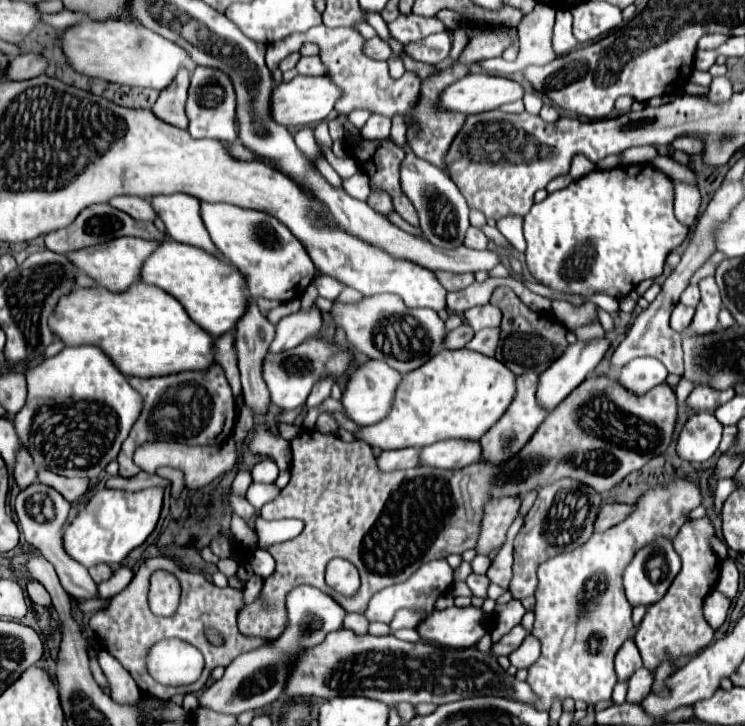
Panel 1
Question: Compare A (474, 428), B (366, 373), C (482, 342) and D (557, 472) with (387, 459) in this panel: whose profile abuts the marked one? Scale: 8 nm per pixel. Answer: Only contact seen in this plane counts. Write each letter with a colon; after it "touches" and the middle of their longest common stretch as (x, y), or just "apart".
A: touches (400, 448)
B: apart
C: apart
D: touches (393, 470)

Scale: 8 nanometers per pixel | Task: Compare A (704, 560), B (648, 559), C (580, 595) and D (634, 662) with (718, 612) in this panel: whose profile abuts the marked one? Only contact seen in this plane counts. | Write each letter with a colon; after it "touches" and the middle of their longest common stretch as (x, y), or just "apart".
A: touches (703, 615)
B: apart
C: apart
D: apart

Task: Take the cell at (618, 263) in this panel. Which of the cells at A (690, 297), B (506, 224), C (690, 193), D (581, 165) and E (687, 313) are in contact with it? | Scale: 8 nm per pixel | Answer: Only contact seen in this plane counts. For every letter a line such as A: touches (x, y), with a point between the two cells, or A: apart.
A: apart
B: touches (523, 234)
C: touches (673, 207)
D: touches (585, 175)
E: apart

